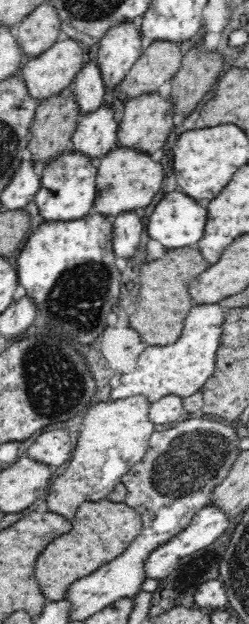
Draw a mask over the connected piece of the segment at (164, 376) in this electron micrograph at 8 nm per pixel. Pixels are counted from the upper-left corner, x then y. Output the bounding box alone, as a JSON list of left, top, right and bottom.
[111,304,226,403]

